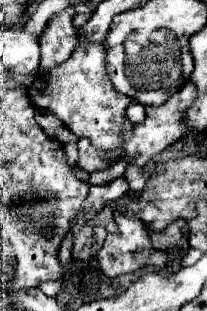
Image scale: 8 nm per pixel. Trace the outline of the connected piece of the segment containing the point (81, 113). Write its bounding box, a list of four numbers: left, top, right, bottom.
[29,34,133,150]

